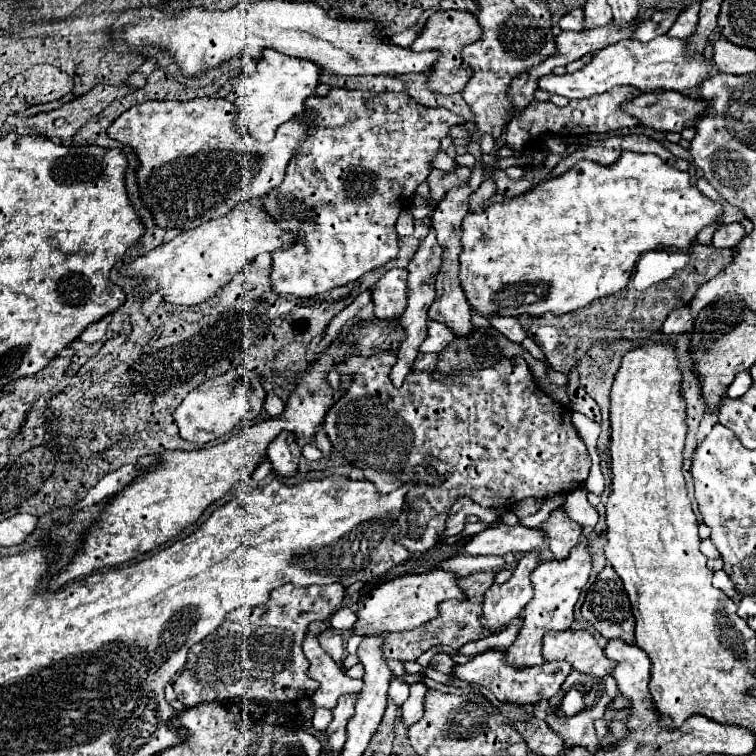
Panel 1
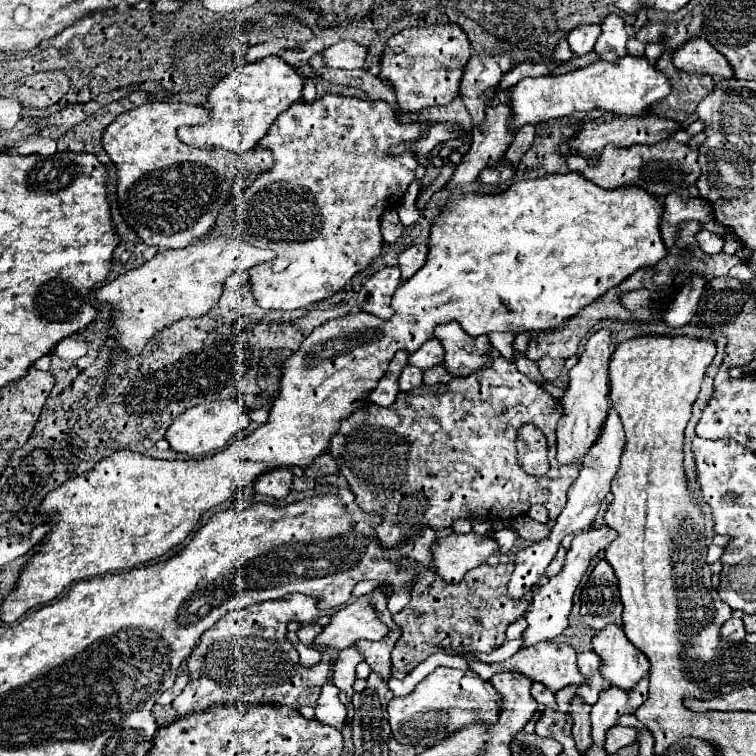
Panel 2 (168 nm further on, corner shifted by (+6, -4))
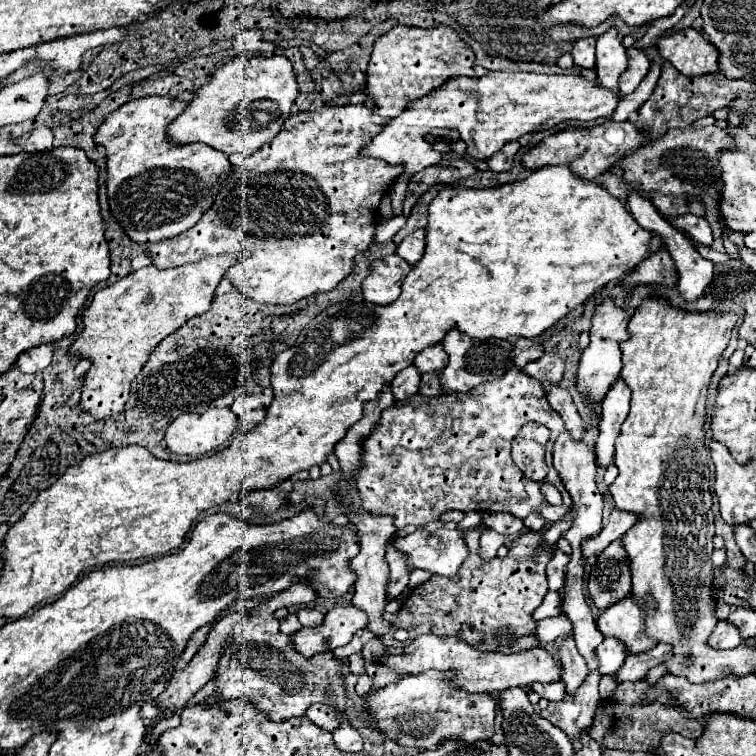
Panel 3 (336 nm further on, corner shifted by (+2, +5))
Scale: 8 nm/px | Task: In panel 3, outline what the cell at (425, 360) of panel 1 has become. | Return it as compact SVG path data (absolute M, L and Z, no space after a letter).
M414 364L408 366L408 368L404 368L404 370L400 370L396 374L396 378L392 380L394 398L396 400L404 400L404 398L416 394L418 392L418 384L420 384L420 374L416 372Z

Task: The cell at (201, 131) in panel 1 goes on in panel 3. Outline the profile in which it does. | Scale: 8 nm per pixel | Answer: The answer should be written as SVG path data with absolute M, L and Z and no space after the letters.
M146 96L140 100L130 100L118 110L114 110L98 128L96 144L106 148L108 166L108 200L112 216L122 224L126 234L138 244L154 244L170 240L188 228L192 228L202 214L212 206L220 186L228 178L232 164L226 154L214 150L206 144L172 144L168 138L168 126L172 120L186 110L186 104L170 96Z

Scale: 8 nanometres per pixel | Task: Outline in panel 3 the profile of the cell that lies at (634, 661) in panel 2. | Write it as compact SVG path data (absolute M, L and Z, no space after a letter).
M630 596L624 598L624 602L604 610L596 624L604 636L618 638L626 646L626 652L632 656L644 654L658 644L644 634L644 610L640 610L640 606L636 606Z

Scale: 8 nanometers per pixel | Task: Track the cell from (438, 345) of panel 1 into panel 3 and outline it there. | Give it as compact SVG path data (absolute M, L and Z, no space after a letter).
M442 344L428 346L420 354L416 354L416 358L414 358L414 364L416 364L420 374L424 374L424 372L440 372L446 366L446 362L448 360L446 360Z

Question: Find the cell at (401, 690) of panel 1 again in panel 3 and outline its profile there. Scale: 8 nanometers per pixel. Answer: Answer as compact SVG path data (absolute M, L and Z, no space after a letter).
M554 616L554 618L544 618L536 624L534 636L540 640L542 646L548 642L554 642L560 636L566 636L572 630L572 624L568 622L566 616Z

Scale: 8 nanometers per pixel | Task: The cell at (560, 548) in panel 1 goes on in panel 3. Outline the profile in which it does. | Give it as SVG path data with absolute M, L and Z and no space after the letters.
M554 550L552 560L546 566L546 574L548 574L548 586L550 590L560 590L564 586L564 568L570 562L570 556L564 554L562 550Z

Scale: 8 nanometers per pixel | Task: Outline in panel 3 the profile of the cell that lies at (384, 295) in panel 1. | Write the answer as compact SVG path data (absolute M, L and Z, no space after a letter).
M398 254L380 258L362 282L362 294L372 304L392 304L400 296L400 284L410 272L410 264Z

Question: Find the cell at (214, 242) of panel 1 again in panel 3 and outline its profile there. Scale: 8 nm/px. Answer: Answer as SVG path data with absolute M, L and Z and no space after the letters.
M220 254L164 270L150 264L126 278L120 278L104 290L98 290L92 304L84 310L84 330L70 348L70 354L92 360L84 378L84 392L80 400L82 408L96 418L122 412L130 394L130 382L148 360L148 354L162 338L180 328L188 318L210 308L222 276L234 262L234 254Z

